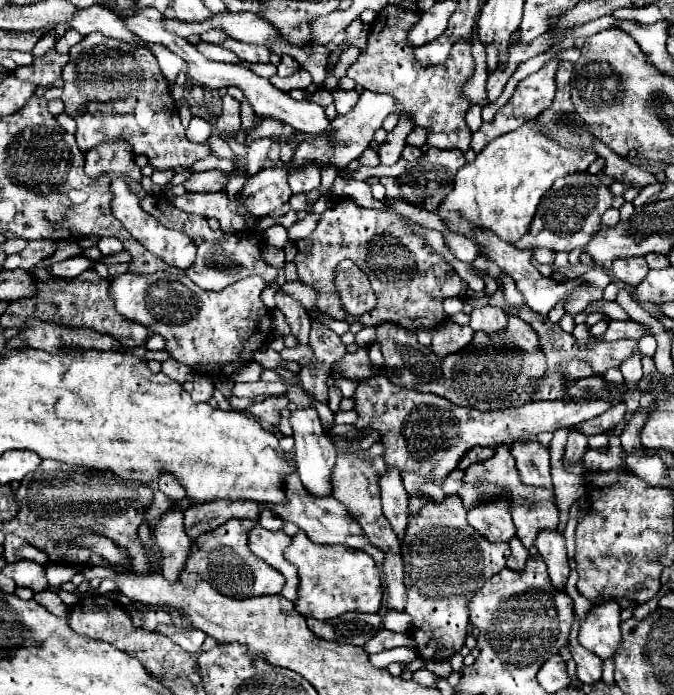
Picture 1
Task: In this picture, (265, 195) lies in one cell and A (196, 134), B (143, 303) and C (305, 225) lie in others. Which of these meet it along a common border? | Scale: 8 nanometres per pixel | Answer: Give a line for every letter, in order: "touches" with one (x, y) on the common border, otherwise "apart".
A: apart
B: apart
C: apart

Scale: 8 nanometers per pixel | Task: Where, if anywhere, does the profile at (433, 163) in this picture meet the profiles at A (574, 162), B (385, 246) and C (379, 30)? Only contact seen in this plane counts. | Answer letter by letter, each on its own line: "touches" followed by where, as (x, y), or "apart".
A: touches (452, 186)
B: apart
C: touches (446, 149)

